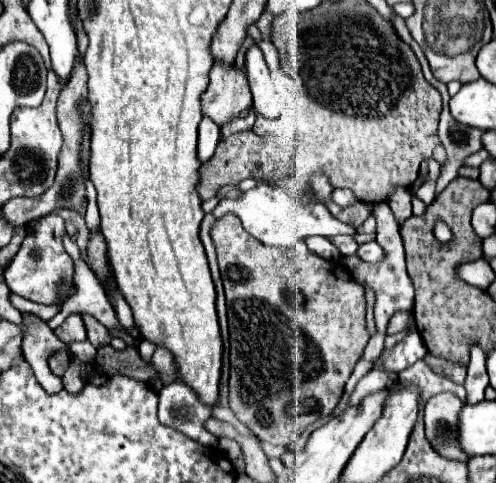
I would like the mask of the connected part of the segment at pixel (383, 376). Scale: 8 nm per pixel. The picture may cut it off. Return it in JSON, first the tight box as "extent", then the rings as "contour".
{"extent":[348,370,398,406],"contour":[[[372,370],[364,376],[364,380],[360,380],[354,388],[354,392],[350,394],[350,400],[348,400],[348,406],[358,406],[360,400],[370,394],[370,392],[376,392],[376,390],[382,390],[382,388],[392,388],[396,386],[398,382],[398,376],[392,374],[392,372],[384,372],[384,370]]]}

